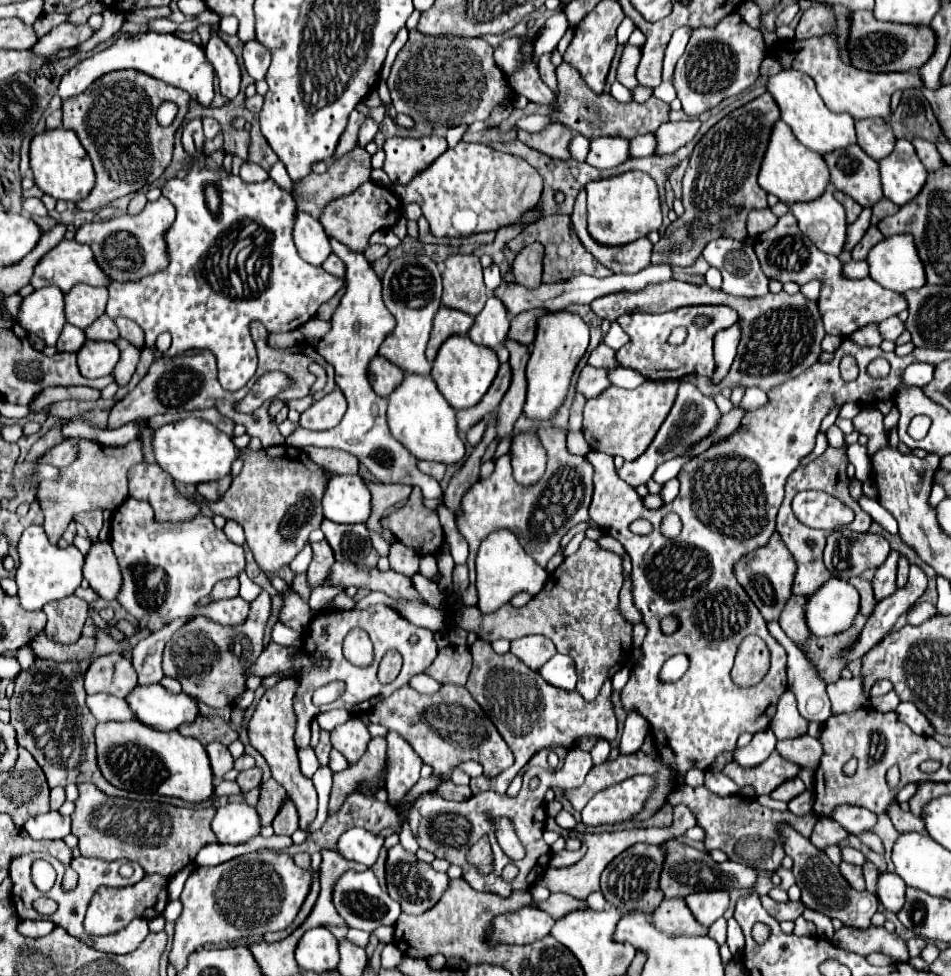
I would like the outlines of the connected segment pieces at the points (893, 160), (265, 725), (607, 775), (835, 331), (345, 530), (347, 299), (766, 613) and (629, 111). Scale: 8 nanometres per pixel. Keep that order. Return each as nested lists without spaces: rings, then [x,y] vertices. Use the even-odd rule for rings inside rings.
[[[898,139],[894,151],[886,159],[880,159],[878,165],[884,197],[896,205],[912,201],[926,183],[928,171],[906,139]]]
[[[282,679],[272,689],[268,689],[260,703],[256,705],[250,721],[248,721],[248,737],[250,745],[266,759],[266,763],[272,769],[272,777],[286,789],[286,793],[292,797],[298,815],[300,815],[300,829],[308,829],[310,823],[317,815],[318,797],[314,785],[310,779],[306,779],[300,773],[298,765],[298,747],[294,743],[294,727],[296,727],[296,713],[292,709],[292,697],[294,697],[296,681],[294,679]]]
[[[638,751],[638,753],[632,753],[632,755],[620,755],[620,757],[614,759],[614,761],[606,761],[606,763],[594,765],[594,767],[590,769],[590,773],[588,773],[584,785],[578,787],[578,789],[564,791],[564,795],[566,795],[566,799],[572,803],[572,807],[574,807],[576,811],[582,811],[584,805],[588,803],[588,799],[594,797],[598,791],[602,791],[602,789],[606,789],[606,787],[610,787],[610,785],[614,785],[614,783],[618,783],[618,781],[624,781],[624,779],[628,779],[628,777],[642,775],[642,773],[644,773],[644,775],[650,775],[650,777],[656,781],[654,795],[650,795],[650,798],[645,804],[644,811],[640,811],[640,813],[634,817],[634,821],[646,821],[646,819],[650,819],[654,813],[660,811],[660,807],[662,807],[664,801],[666,801],[666,793],[668,793],[668,789],[670,789],[670,769],[662,763],[660,755],[646,755],[646,753]]]
[[[786,213],[784,217],[778,219],[776,227],[758,235],[758,239],[754,241],[754,249],[760,259],[762,271],[766,273],[768,279],[778,279],[782,283],[794,281],[798,285],[804,285],[810,279],[822,279],[818,307],[820,307],[820,315],[822,315],[828,335],[848,337],[850,333],[858,331],[860,327],[864,327],[868,323],[880,323],[892,315],[898,315],[900,311],[904,311],[908,307],[904,303],[904,295],[880,287],[870,277],[844,279],[842,263],[838,261],[838,257],[818,251],[814,247],[814,243],[806,235],[802,235],[792,213]]]
[[[324,519],[320,529],[326,535],[328,543],[332,545],[336,561],[362,563],[364,557],[372,549],[368,529],[362,523],[360,525],[338,525],[334,521]]]
[[[330,239],[330,243],[332,243],[332,251],[346,265],[346,293],[330,319],[330,323],[332,323],[330,331],[320,339],[320,343],[316,345],[316,351],[334,367],[336,385],[348,401],[348,411],[336,427],[332,427],[328,431],[306,431],[300,427],[286,439],[286,443],[298,445],[298,447],[314,445],[314,447],[332,447],[332,449],[346,451],[346,453],[354,455],[362,465],[366,465],[368,471],[378,481],[404,483],[404,485],[412,485],[412,487],[418,485],[422,489],[424,497],[442,501],[444,491],[440,489],[438,481],[420,473],[416,469],[414,455],[410,455],[410,451],[406,451],[406,447],[402,447],[402,443],[398,443],[390,435],[390,429],[386,427],[386,399],[374,395],[368,375],[366,375],[366,367],[368,367],[370,359],[378,353],[378,347],[382,345],[382,341],[394,329],[394,323],[396,323],[394,315],[386,309],[386,305],[382,301],[380,279],[376,277],[372,265],[364,259],[362,253],[348,249],[346,245],[342,245],[336,239]]]
[[[774,533],[766,547],[758,547],[758,551],[752,551],[750,555],[744,555],[736,565],[734,565],[734,575],[738,583],[742,583],[744,591],[748,597],[754,601],[754,605],[760,609],[762,617],[766,621],[778,621],[790,593],[794,575],[796,575],[796,563],[794,557],[790,555],[788,547],[782,543],[780,535]]]
[[[562,63],[558,67],[558,95],[556,95],[558,103],[556,109],[552,107],[538,107],[538,111],[520,111],[520,115],[548,115],[552,121],[560,121],[562,125],[570,127],[572,131],[594,139],[594,137],[622,137],[622,139],[632,139],[636,135],[646,135],[646,133],[654,133],[662,123],[668,121],[668,113],[670,113],[670,105],[666,105],[664,101],[650,97],[646,103],[618,103],[610,93],[602,93],[596,95],[594,91],[590,91],[590,87],[586,85],[586,81],[580,77],[580,73],[570,67],[568,63]]]

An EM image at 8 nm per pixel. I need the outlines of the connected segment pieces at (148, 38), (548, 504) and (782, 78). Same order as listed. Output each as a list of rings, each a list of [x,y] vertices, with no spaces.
[[[144,33],[144,35],[124,35],[120,37],[112,47],[108,47],[102,53],[96,53],[90,59],[84,59],[82,63],[78,63],[74,69],[70,69],[58,87],[58,95],[62,99],[74,97],[82,91],[88,89],[88,85],[98,79],[104,73],[116,71],[116,69],[138,69],[146,75],[152,75],[156,79],[162,79],[168,85],[180,87],[184,91],[188,91],[188,95],[198,101],[202,107],[208,107],[214,99],[214,67],[212,63],[206,59],[202,47],[198,47],[192,41],[184,41],[172,33],[160,35],[160,33]]]
[[[548,427],[538,431],[538,439],[548,453],[548,463],[542,481],[530,487],[522,487],[520,483],[516,483],[512,477],[510,453],[506,453],[496,459],[494,473],[488,479],[480,479],[478,483],[474,483],[474,487],[470,487],[470,491],[466,491],[466,495],[462,497],[462,507],[460,515],[456,517],[456,523],[458,531],[470,547],[466,564],[471,583],[476,582],[475,560],[478,545],[490,531],[496,531],[500,527],[514,531],[526,553],[532,555],[538,561],[538,565],[546,567],[546,563],[558,553],[560,539],[568,533],[570,527],[584,521],[592,529],[600,529],[588,515],[588,507],[594,493],[594,467],[586,457],[572,455],[568,451],[566,435],[568,429],[562,427]]]
[[[780,71],[772,75],[766,83],[766,91],[774,97],[778,109],[780,109],[780,119],[792,129],[794,137],[806,145],[812,151],[818,151],[824,155],[826,151],[834,149],[844,149],[852,143],[856,143],[856,129],[854,129],[854,119],[846,113],[834,113],[830,111],[822,97],[816,91],[814,81],[800,73],[800,71]]]

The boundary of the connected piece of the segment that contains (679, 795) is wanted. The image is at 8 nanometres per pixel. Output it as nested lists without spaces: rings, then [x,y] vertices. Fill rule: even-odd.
[[[682,785],[678,791],[674,791],[668,797],[668,803],[684,803],[692,809],[692,813],[698,819],[698,825],[706,829],[706,849],[720,849],[724,851],[732,861],[740,861],[748,867],[762,869],[762,871],[776,871],[782,865],[784,859],[784,849],[778,843],[778,825],[788,823],[794,825],[798,833],[809,838],[818,815],[810,811],[804,817],[796,817],[792,811],[772,811],[762,807],[756,799],[750,797],[718,797],[714,793],[706,793],[706,787],[690,787]]]

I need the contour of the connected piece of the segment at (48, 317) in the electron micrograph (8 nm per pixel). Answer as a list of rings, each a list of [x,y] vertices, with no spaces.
[[[42,287],[22,299],[16,321],[28,331],[44,339],[46,345],[56,345],[66,323],[64,295],[58,287]]]

